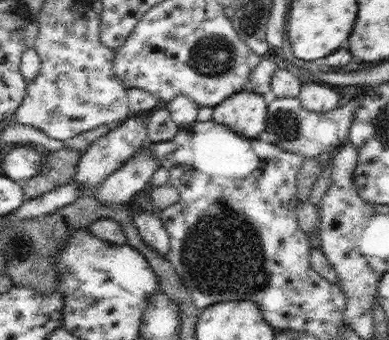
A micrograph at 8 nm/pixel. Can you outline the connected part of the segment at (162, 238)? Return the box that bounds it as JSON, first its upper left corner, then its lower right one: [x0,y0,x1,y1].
[132,210,170,257]

